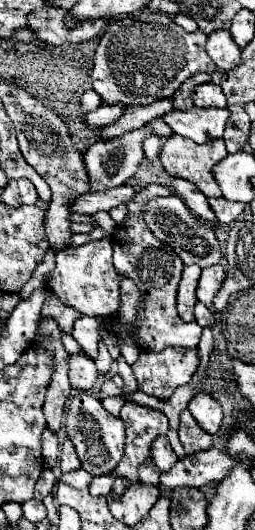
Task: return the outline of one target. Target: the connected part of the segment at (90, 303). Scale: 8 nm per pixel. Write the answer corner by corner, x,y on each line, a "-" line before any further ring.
110,239
92,241
80,247
66,247
56,251
56,269
48,281
48,287
80,313
116,313
120,303
120,275
112,265

